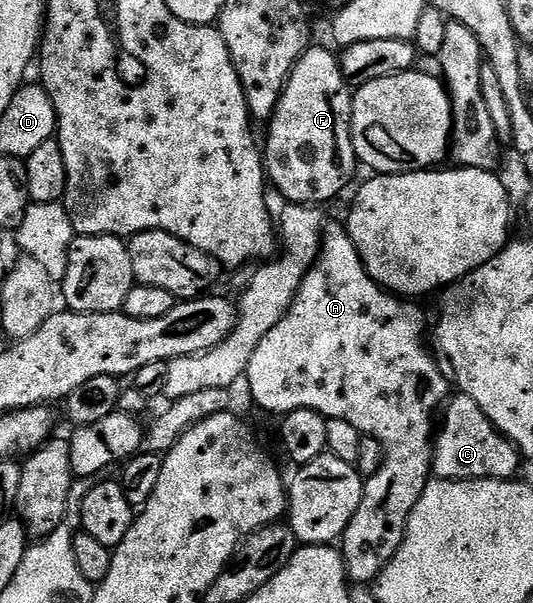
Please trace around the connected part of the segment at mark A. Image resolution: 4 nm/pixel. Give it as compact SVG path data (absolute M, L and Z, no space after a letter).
M327 222L322 232L318 260L304 277L294 304L287 309L285 317L276 329L268 333L268 337L264 337L264 341L260 341L260 345L256 345L256 353L252 353L252 361L244 376L245 382L250 382L250 395L255 405L271 411L275 417L296 409L312 409L327 419L348 421L348 425L356 425L362 436L370 435L380 441L382 467L376 469L372 478L365 480L360 509L356 509L340 540L346 577L354 585L373 584L388 561L396 557L406 536L408 517L412 509L416 509L416 501L420 501L432 478L432 436L436 431L434 410L445 404L452 391L447 372L438 368L439 360L432 354L428 343L426 348L422 340L428 335L428 319L426 323L425 313L414 303L417 302L407 301L379 285L366 272L358 250L350 240L350 232L341 222Z

